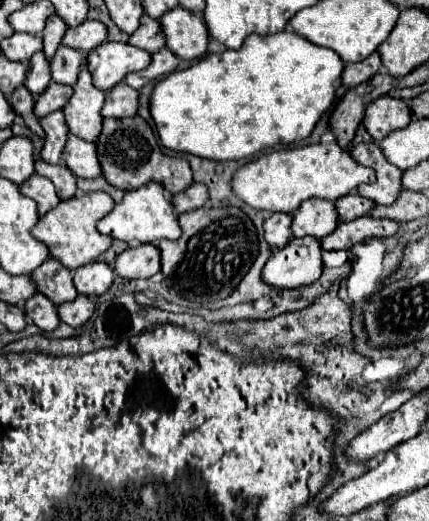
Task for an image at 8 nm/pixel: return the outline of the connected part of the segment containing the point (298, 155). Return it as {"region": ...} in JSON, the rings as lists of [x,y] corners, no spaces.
{"region":[[[309,144],[303,148],[273,150],[257,160],[241,166],[231,180],[233,194],[255,210],[293,214],[297,206],[309,198],[323,198],[335,202],[353,192],[363,182],[373,182],[375,174],[369,168],[357,166],[347,150],[331,144]]]}

